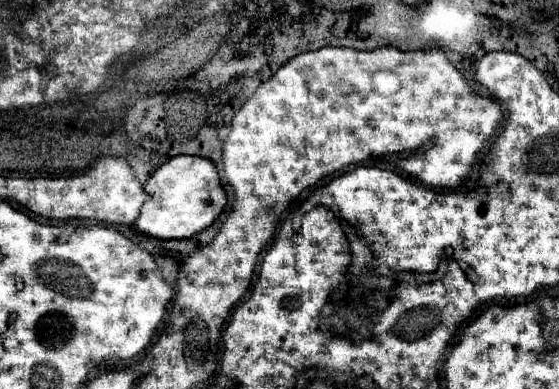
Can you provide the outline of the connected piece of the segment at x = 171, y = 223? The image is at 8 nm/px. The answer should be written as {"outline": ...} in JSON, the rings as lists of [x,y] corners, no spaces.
{"outline":[[[178,155],[164,163],[146,183],[144,191],[148,193],[148,201],[142,205],[142,213],[132,229],[144,237],[156,239],[186,239],[208,225],[222,213],[226,205],[226,193],[220,185],[218,171],[210,159]]]}

